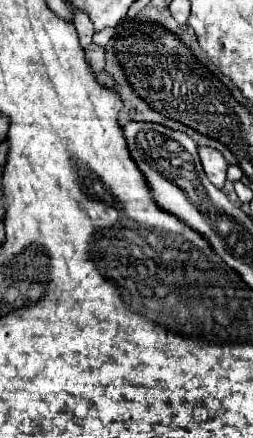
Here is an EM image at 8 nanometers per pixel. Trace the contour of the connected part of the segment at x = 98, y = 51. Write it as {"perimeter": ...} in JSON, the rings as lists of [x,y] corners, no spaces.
{"perimeter":[[[90,44],[90,46],[84,48],[84,52],[86,52],[86,62],[88,62],[88,66],[90,66],[92,72],[98,76],[98,74],[104,70],[106,50],[100,48],[100,46],[96,46],[96,44]]]}

